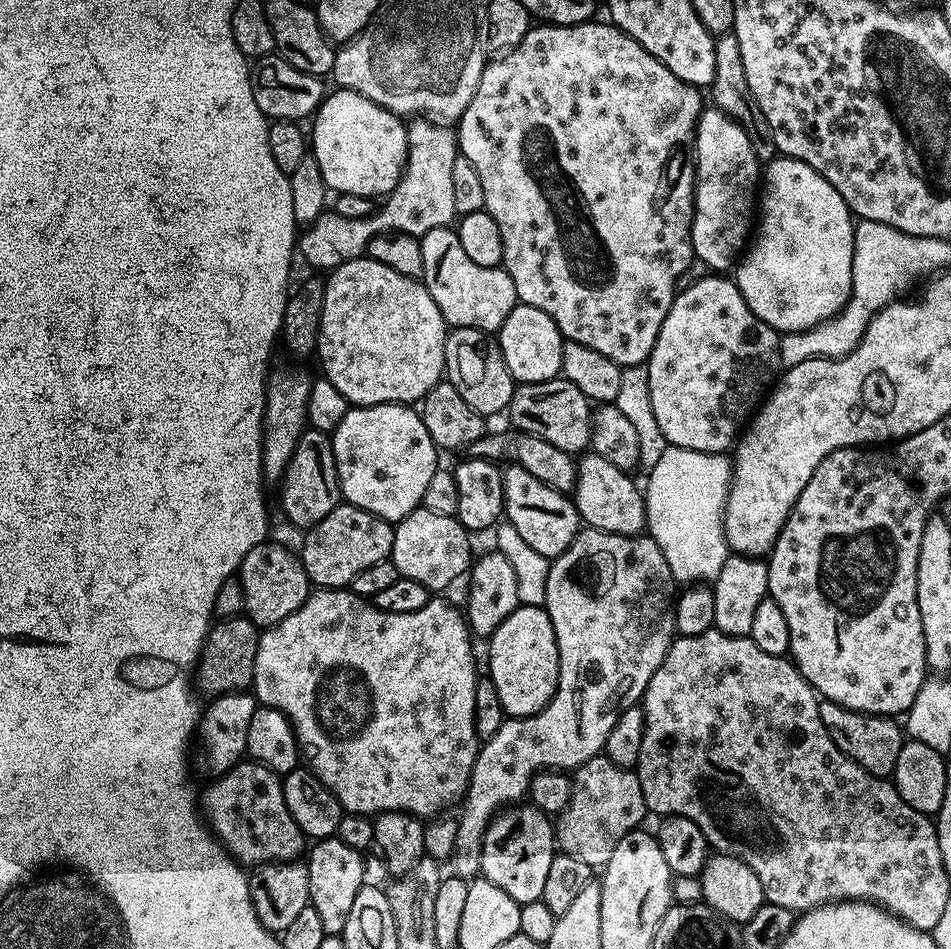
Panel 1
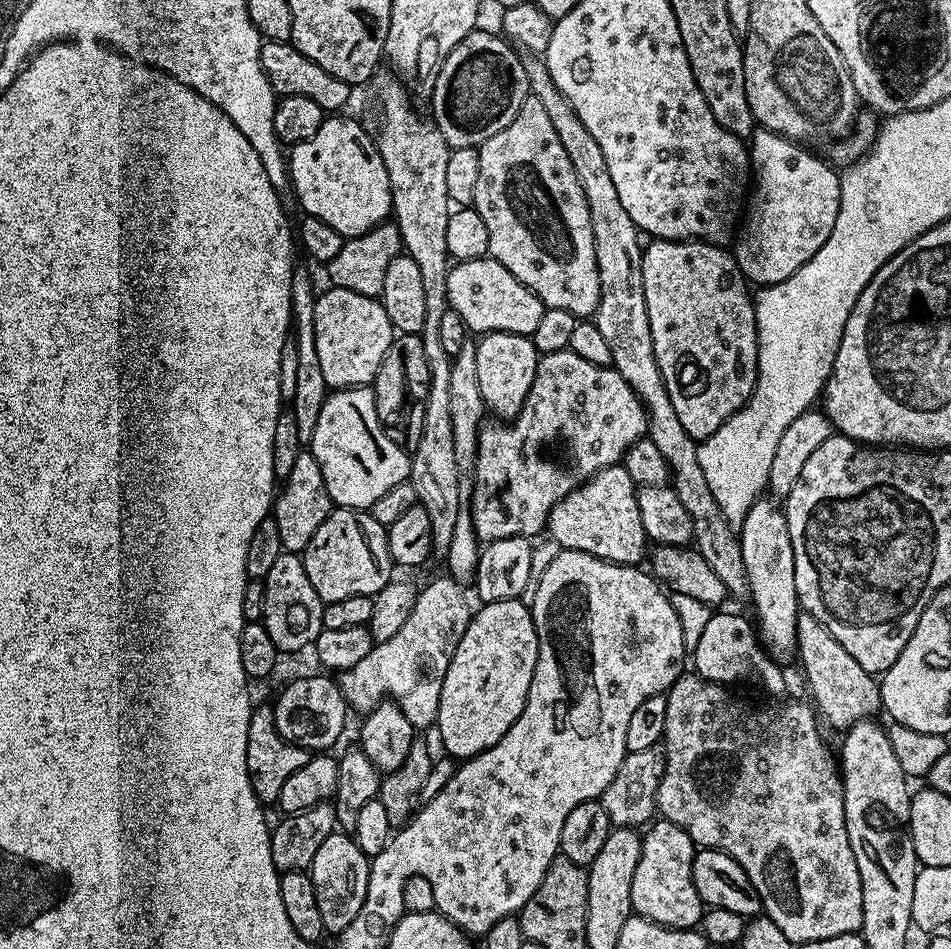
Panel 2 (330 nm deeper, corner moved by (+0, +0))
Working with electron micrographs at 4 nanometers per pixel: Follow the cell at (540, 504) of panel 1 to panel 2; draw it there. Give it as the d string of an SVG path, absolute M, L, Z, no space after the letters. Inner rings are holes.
M485 332L475 341L478 358L478 390L482 390L485 409L496 418L515 418L526 402L526 394L534 386L541 353L537 352L531 336L519 336L509 332Z

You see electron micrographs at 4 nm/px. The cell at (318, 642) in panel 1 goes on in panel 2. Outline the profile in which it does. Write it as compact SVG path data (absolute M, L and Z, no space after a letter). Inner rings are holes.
M447 574L421 587L416 593L414 610L410 610L410 618L406 618L402 630L394 638L386 638L386 642L373 643L370 654L358 666L339 673L340 693L353 713L373 712L386 698L391 698L402 714L410 718L413 728L431 729L435 725L438 698L442 698L442 682L450 658L454 658L454 650L458 650L458 642L472 619L473 609L468 608L468 600L460 588L463 587Z

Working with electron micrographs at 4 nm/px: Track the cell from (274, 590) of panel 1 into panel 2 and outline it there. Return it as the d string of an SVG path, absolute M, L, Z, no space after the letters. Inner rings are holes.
M281 552L264 582L264 628L270 634L274 646L281 652L300 652L304 647L315 645L318 634L325 628L322 622L324 601L318 598L318 590L310 586L306 578L303 559L294 552Z

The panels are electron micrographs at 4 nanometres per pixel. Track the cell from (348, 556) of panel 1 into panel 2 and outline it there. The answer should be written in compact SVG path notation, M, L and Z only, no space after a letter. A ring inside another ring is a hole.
M333 507L331 514L318 526L314 538L304 548L302 559L306 566L306 578L310 578L310 586L318 590L318 598L325 604L338 602L338 598L354 598L355 596L375 596L382 586L393 579L394 565L388 549L388 534L385 525L378 523L371 511L359 508Z

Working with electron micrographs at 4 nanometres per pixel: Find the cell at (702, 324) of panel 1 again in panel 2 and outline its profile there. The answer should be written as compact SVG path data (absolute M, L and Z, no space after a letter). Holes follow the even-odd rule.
M661 240L651 241L652 245L642 252L642 286L646 294L646 314L650 318L650 338L654 338L654 358L658 362L658 370L664 379L666 390L670 394L670 402L674 402L674 414L678 414L678 422L682 422L682 430L690 434L694 441L710 438L718 426L722 426L734 413L745 404L756 385L758 374L758 330L756 329L756 306L749 281L744 279L736 257L727 247L719 244L708 244L704 240Z

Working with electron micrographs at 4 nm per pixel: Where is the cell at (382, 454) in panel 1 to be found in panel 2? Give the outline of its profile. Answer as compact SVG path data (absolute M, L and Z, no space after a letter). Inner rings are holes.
M368 386L342 388L326 396L317 425L314 426L310 451L318 466L322 466L322 478L326 478L326 490L333 505L341 508L371 509L372 504L386 494L386 490L409 479L412 470L409 453L386 438L386 430L382 430L382 422L378 422L376 399Z

